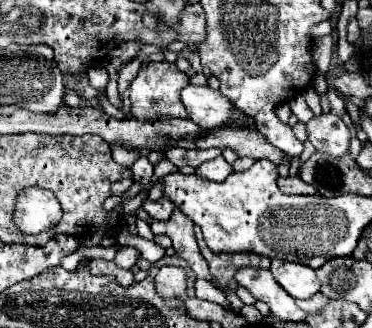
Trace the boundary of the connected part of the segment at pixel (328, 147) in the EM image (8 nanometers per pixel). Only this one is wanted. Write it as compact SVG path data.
M333 113L313 117L307 123L309 141L321 153L329 153L331 157L343 157L349 151L351 129L347 123Z

